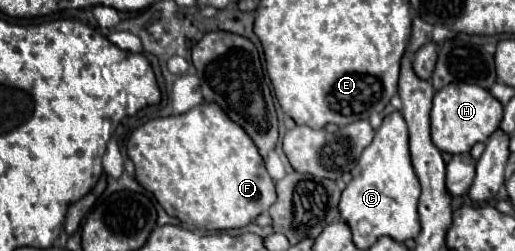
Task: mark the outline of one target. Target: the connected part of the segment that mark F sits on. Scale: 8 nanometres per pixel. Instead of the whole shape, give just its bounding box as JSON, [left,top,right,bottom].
[126,102,276,232]

